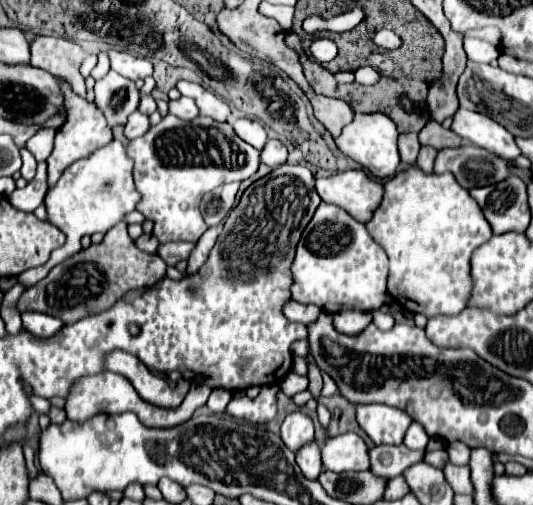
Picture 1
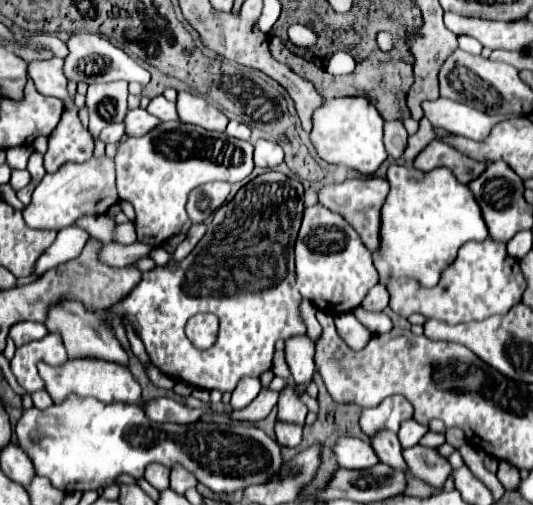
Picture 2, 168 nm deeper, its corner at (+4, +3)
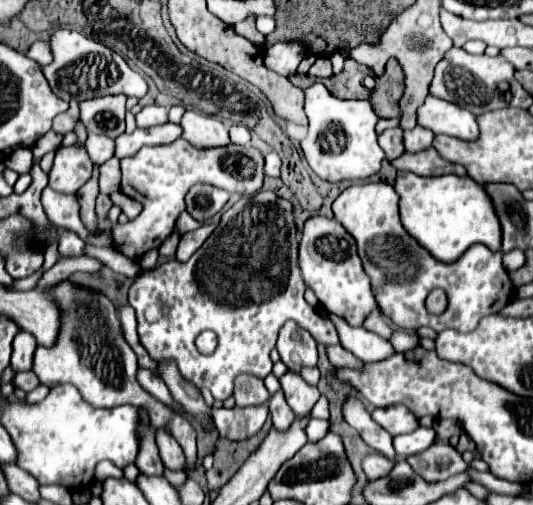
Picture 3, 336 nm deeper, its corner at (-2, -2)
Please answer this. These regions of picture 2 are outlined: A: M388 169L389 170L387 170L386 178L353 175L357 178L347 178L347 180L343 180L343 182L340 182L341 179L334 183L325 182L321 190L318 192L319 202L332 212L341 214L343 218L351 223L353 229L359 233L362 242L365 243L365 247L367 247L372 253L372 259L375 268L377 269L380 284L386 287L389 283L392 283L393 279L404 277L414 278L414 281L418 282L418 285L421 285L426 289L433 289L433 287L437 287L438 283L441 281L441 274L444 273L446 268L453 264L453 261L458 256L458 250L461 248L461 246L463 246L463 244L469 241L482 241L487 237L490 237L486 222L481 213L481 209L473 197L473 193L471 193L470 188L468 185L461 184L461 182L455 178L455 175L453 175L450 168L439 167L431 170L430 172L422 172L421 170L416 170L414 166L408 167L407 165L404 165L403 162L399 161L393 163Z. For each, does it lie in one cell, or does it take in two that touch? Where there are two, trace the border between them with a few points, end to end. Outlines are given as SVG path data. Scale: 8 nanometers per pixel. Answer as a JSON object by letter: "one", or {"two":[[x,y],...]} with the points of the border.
{"A":{"two":[[386,178],[389,189],[379,210],[379,236],[373,253]]}}

